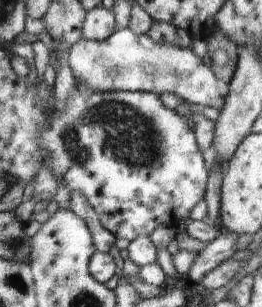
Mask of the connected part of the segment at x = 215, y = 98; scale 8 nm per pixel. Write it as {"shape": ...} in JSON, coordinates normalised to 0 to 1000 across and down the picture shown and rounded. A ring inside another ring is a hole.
{"shape":[[[489,88],[443,94],[393,134],[305,127],[263,156],[263,212],[290,261],[321,267],[355,296],[550,296],[588,306],[660,300],[718,339],[813,345],[844,358],[859,336],[859,309],[832,287],[832,261],[809,218],[771,205],[771,189],[733,169],[729,156],[698,160],[664,147],[580,134],[565,114],[523,114]]]}

